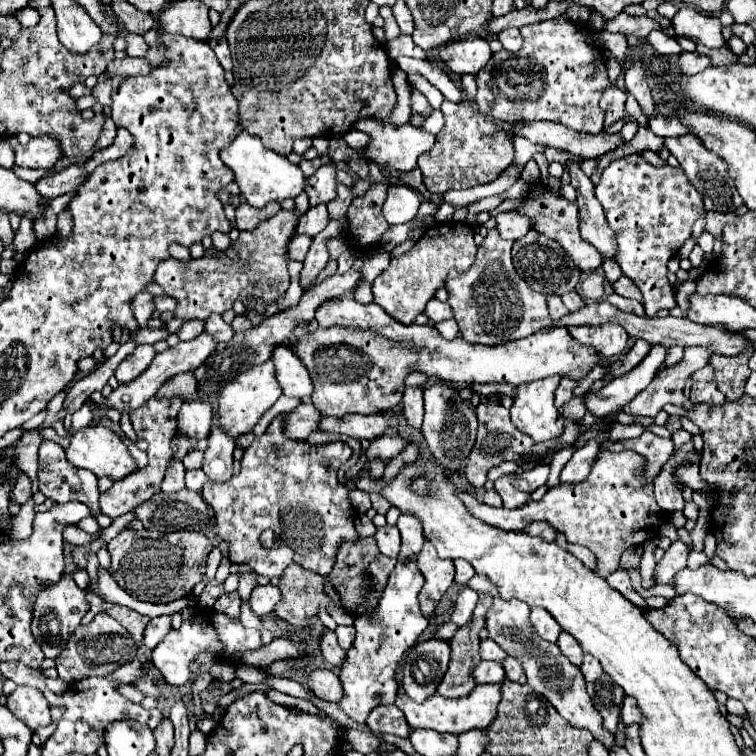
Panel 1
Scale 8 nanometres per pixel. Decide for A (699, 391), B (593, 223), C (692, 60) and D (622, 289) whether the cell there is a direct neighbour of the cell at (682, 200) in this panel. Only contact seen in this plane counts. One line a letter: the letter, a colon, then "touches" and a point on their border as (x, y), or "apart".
A: apart
B: touches (606, 221)
C: apart
D: touches (636, 286)

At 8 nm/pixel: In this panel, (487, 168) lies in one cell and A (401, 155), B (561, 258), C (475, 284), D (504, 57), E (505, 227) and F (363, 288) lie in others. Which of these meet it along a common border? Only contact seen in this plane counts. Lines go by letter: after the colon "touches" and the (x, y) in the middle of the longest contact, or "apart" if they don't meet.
A: touches (426, 151)
B: apart
C: apart
D: touches (486, 116)
E: apart
F: apart

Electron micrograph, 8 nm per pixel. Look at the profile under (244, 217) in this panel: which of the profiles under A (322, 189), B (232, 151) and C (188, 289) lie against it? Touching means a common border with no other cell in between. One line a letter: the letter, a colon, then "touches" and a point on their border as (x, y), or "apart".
A: apart
B: touches (262, 207)
C: touches (260, 223)

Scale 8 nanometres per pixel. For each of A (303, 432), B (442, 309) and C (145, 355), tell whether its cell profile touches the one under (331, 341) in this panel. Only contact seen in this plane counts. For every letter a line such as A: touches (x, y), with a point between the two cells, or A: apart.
A: touches (317, 408)
B: apart
C: apart

